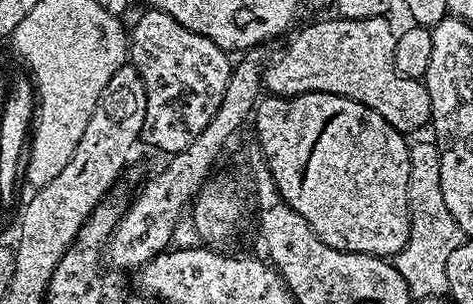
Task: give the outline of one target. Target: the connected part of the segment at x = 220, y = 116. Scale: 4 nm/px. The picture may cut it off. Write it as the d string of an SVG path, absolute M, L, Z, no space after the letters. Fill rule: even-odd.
M253 54L232 65L227 91L223 94L223 102L215 118L207 124L207 130L187 146L187 150L172 153L169 162L161 174L154 178L145 190L138 194L137 201L130 206L118 219L117 226L107 245L107 260L117 268L133 268L140 270L151 258L166 251L174 243L173 231L181 220L181 215L198 199L199 193L205 187L210 177L209 170L221 156L221 147L240 130L245 119L254 115L255 109L263 96L263 64L253 57Z

